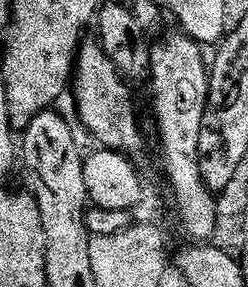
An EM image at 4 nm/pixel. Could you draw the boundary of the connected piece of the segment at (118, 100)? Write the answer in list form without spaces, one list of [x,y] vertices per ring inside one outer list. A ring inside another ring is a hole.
[[[87,41],[80,44],[79,50],[75,55],[75,66],[71,76],[71,95],[77,102],[77,115],[81,118],[81,123],[98,139],[102,148],[110,151],[120,151],[122,153],[133,151],[137,147],[137,115],[133,112],[133,103],[129,100],[128,82],[123,81],[123,76],[118,71],[117,66],[109,60],[100,42]]]

